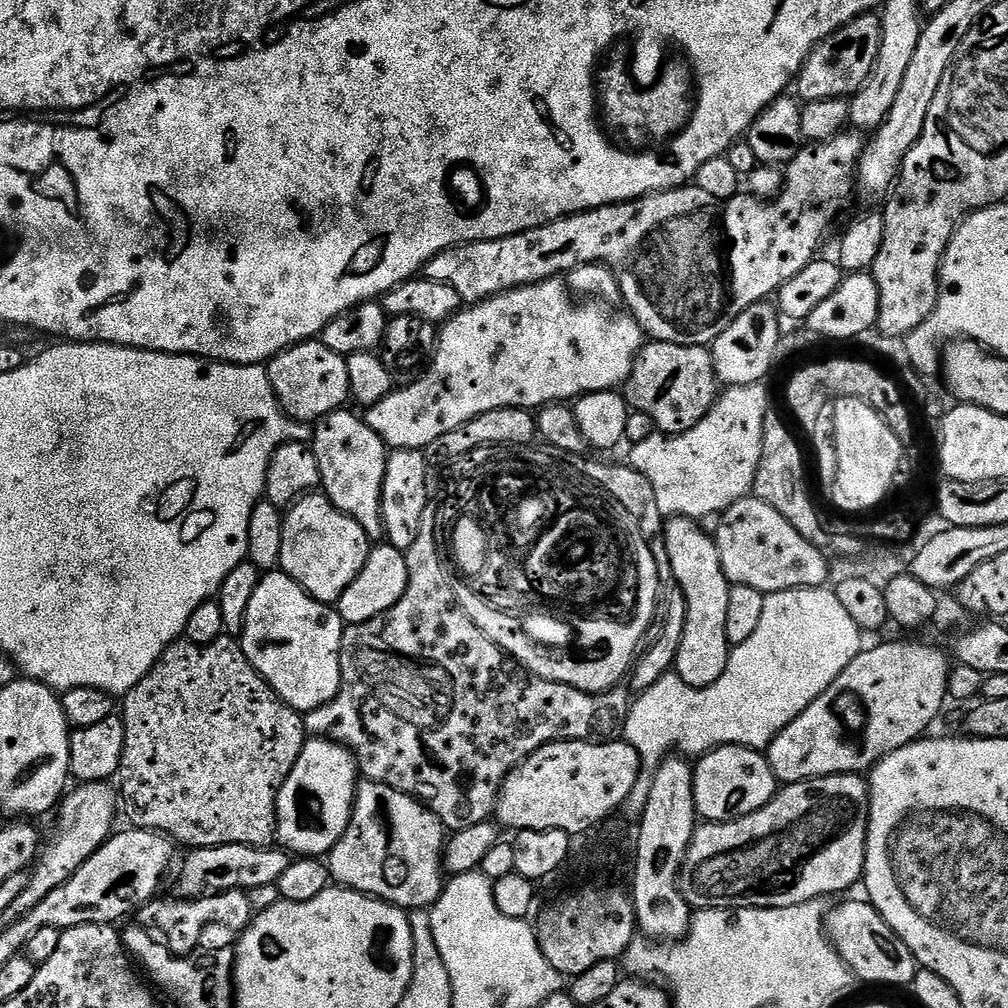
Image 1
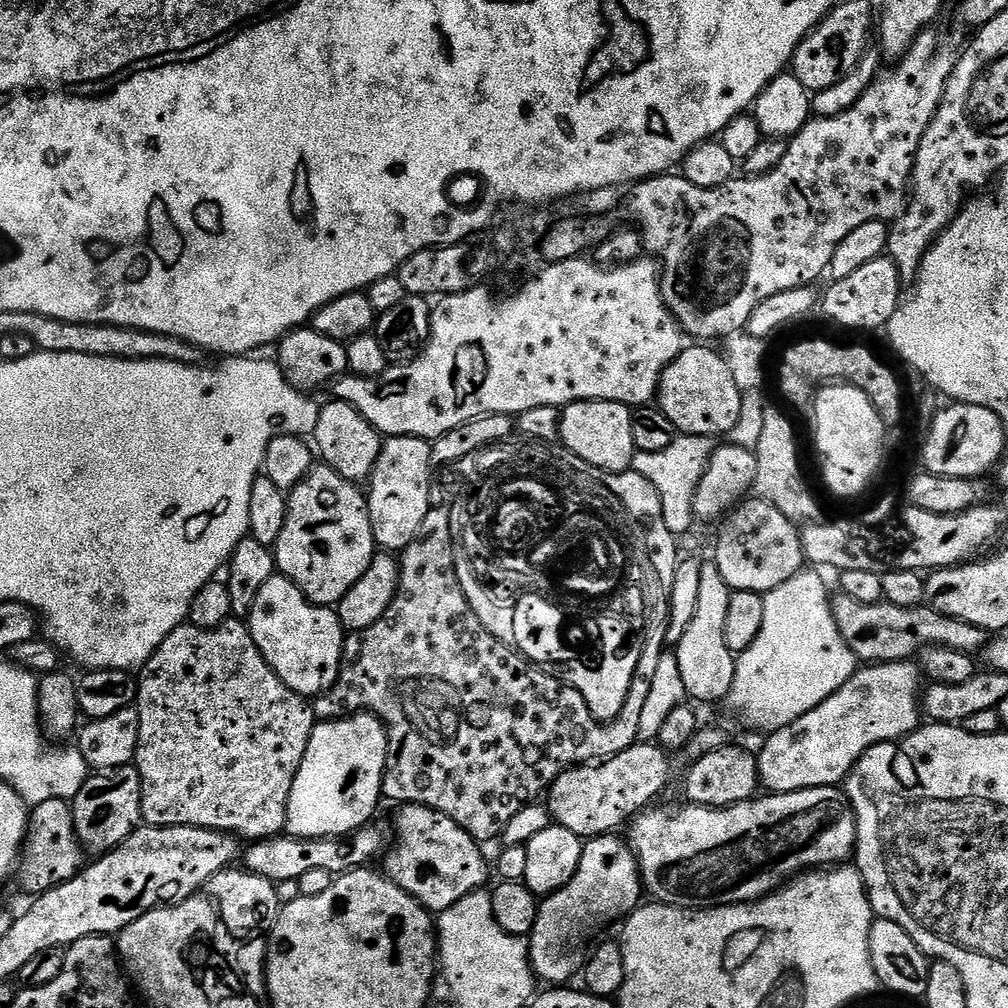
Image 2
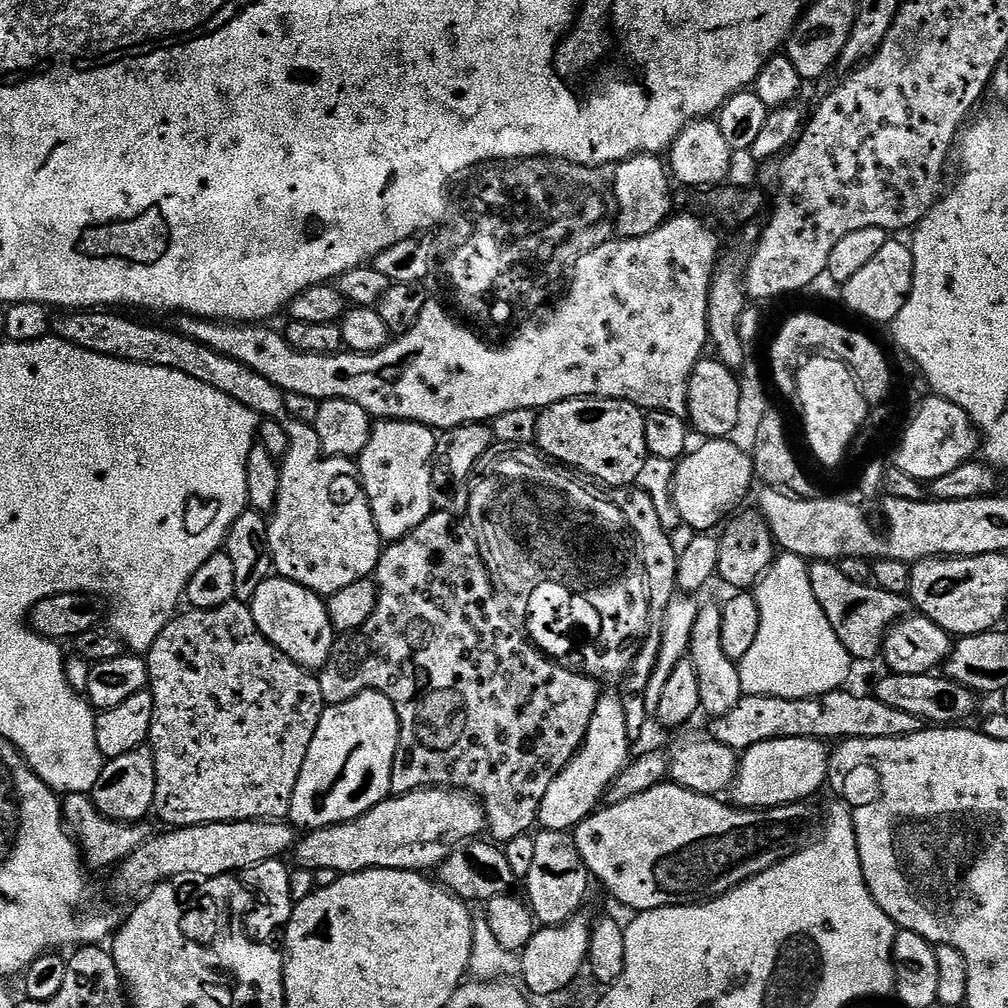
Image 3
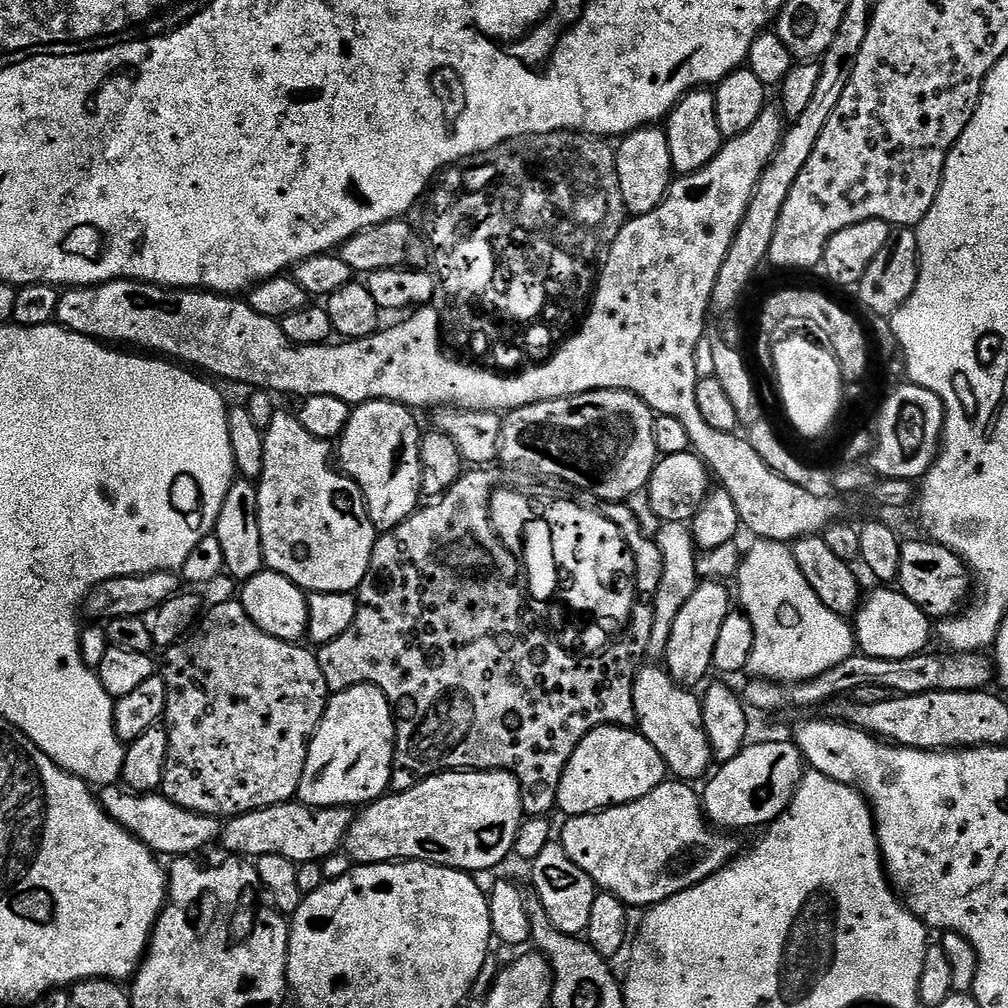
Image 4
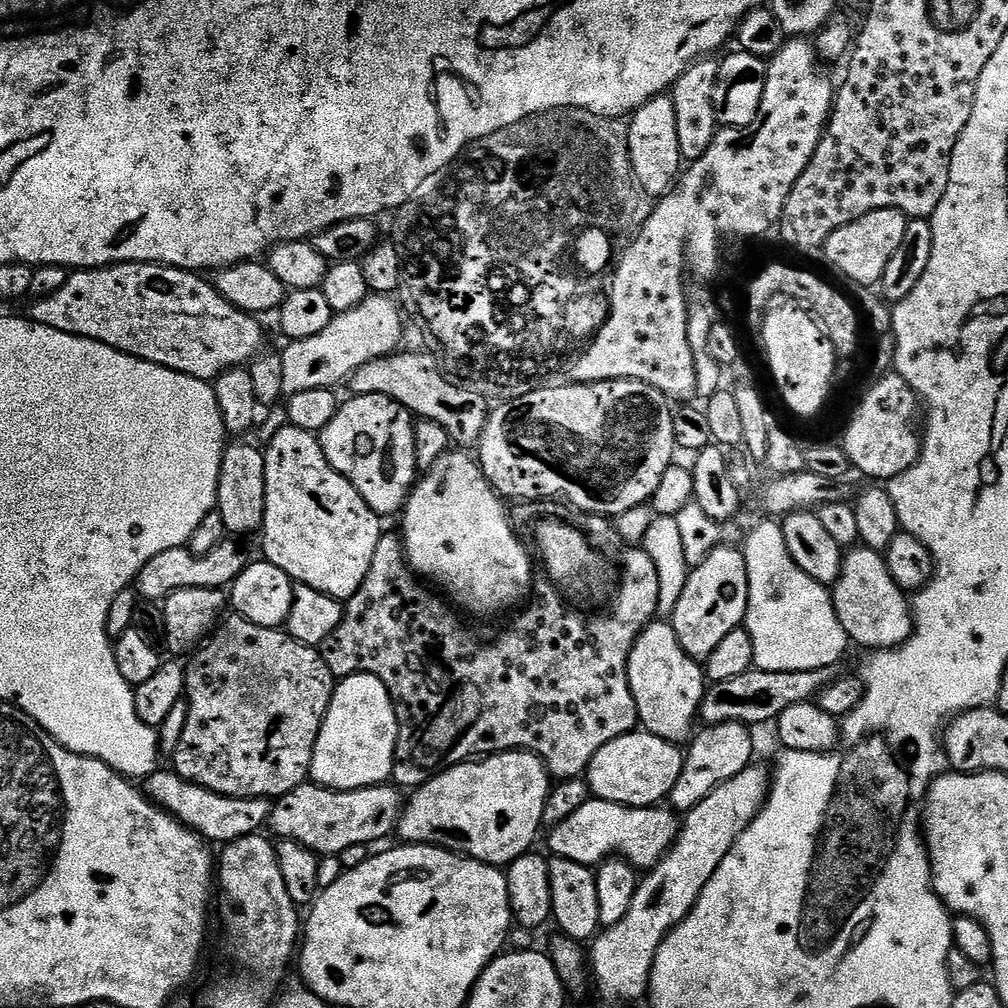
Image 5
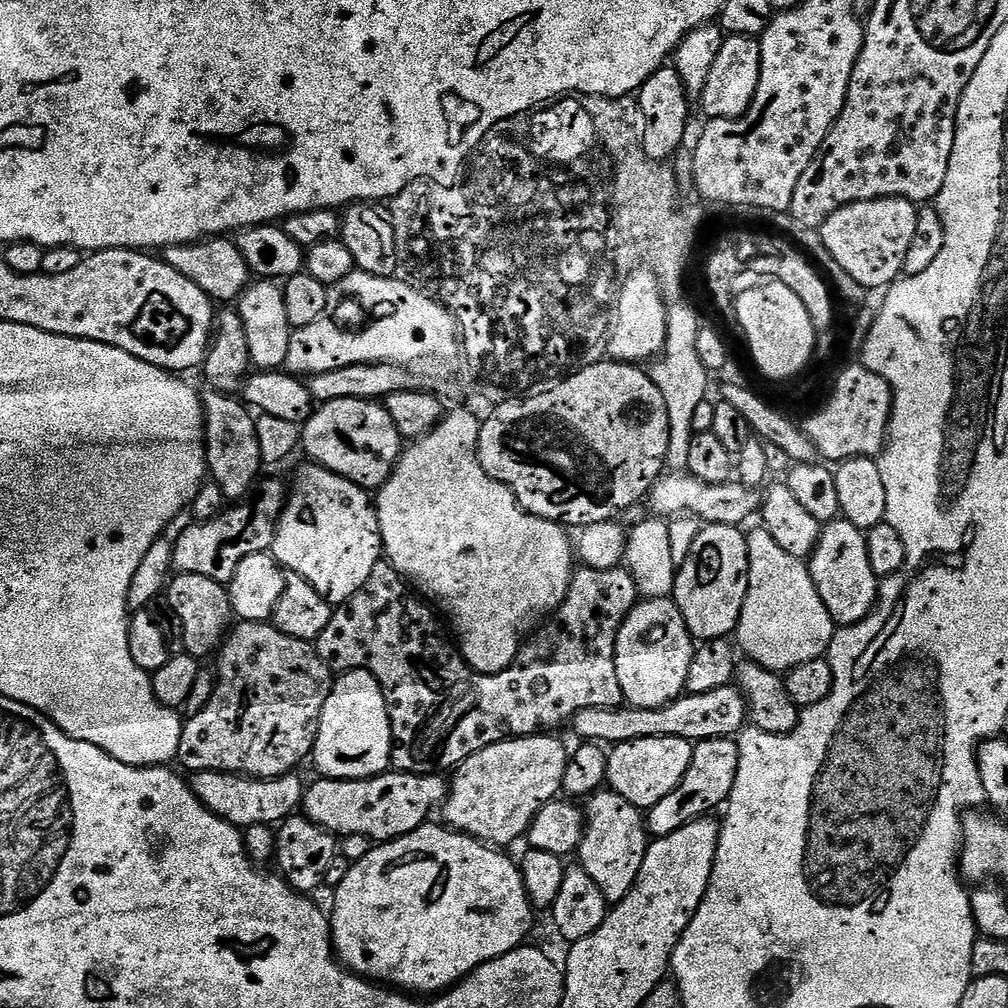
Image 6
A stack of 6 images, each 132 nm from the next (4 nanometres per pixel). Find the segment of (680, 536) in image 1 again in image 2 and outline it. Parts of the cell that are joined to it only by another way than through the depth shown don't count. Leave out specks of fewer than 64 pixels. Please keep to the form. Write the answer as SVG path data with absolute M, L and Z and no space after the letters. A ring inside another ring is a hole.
M708 562L701 567L702 582L698 586L698 610L694 610L694 618L690 618L690 626L686 626L686 634L682 634L680 643L675 645L674 653L678 662L678 670L682 674L682 686L684 687L685 693L689 697L692 696L696 700L701 700L704 704L712 704L715 700L723 701L727 697L728 691L732 689L732 683L736 677L736 656L726 646L726 610L730 606L730 598L732 597L733 591L729 588L727 582L722 578L722 574L716 569L715 563Z

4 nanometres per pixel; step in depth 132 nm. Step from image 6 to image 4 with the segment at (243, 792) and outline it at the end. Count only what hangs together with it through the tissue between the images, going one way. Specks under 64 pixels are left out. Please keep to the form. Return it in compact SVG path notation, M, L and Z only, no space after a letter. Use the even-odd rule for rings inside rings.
M119 783L106 784L99 789L98 799L100 804L134 838L138 838L157 857L175 858L178 856L195 857L196 852L203 848L215 845L220 839L222 824L217 817L198 814L194 810L186 810L170 798L166 798L159 791L154 792L133 792Z

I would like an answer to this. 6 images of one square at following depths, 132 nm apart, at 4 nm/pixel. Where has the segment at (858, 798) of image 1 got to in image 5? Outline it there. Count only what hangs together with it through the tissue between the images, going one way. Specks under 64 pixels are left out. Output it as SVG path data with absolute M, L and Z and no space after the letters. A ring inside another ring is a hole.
M590 798L578 806L566 822L547 833L548 848L553 857L579 864L599 866L613 856L636 870L650 870L672 847L680 825L677 813L668 806L631 808L625 804Z

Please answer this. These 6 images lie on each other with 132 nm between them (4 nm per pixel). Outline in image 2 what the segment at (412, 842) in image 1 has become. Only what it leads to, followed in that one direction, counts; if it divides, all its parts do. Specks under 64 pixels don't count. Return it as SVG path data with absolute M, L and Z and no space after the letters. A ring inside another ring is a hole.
M405 804L396 816L396 845L383 853L383 875L406 890L429 913L444 912L454 902L485 887L490 876L490 864L484 861L484 852L478 841L454 818L425 804Z

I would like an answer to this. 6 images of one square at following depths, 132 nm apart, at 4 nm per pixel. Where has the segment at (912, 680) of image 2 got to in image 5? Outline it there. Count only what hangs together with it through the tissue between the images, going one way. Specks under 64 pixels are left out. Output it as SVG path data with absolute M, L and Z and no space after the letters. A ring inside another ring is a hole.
M749 766L742 774L734 774L734 778L719 784L687 812L672 847L645 875L648 877L637 883L634 902L630 902L626 918L622 918L618 926L603 929L591 941L590 980L594 992L596 988L606 1003L632 1004L645 999L658 946L688 917L706 882L714 878L714 870L718 870L722 858L726 858L736 839L764 807L768 772L756 767Z

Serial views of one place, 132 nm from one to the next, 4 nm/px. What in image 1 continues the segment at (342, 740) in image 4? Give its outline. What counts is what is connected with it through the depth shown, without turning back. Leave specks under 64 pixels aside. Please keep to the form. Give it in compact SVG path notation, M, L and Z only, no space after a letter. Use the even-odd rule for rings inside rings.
M308 738L294 770L276 799L276 839L279 847L300 858L324 858L346 834L358 787L355 756L329 740Z

